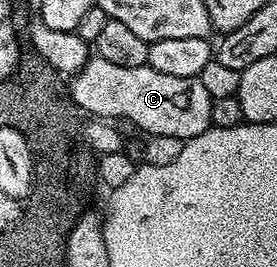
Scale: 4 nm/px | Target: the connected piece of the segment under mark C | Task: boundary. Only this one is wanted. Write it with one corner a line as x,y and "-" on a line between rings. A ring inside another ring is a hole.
90,58
72,80
73,102
82,113
91,112
95,118
131,118
146,137
170,136
187,141
211,127
214,100
198,77
175,78
172,74
159,74
159,70
148,66
128,68

